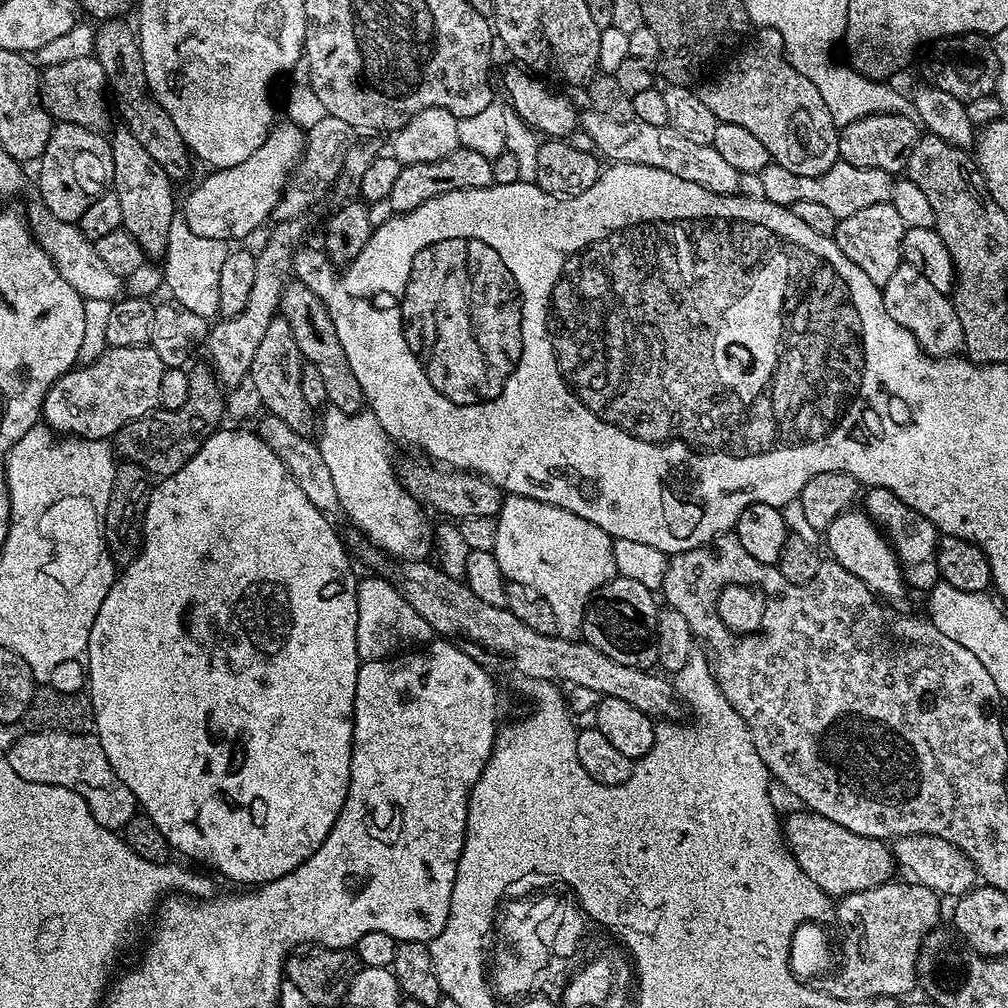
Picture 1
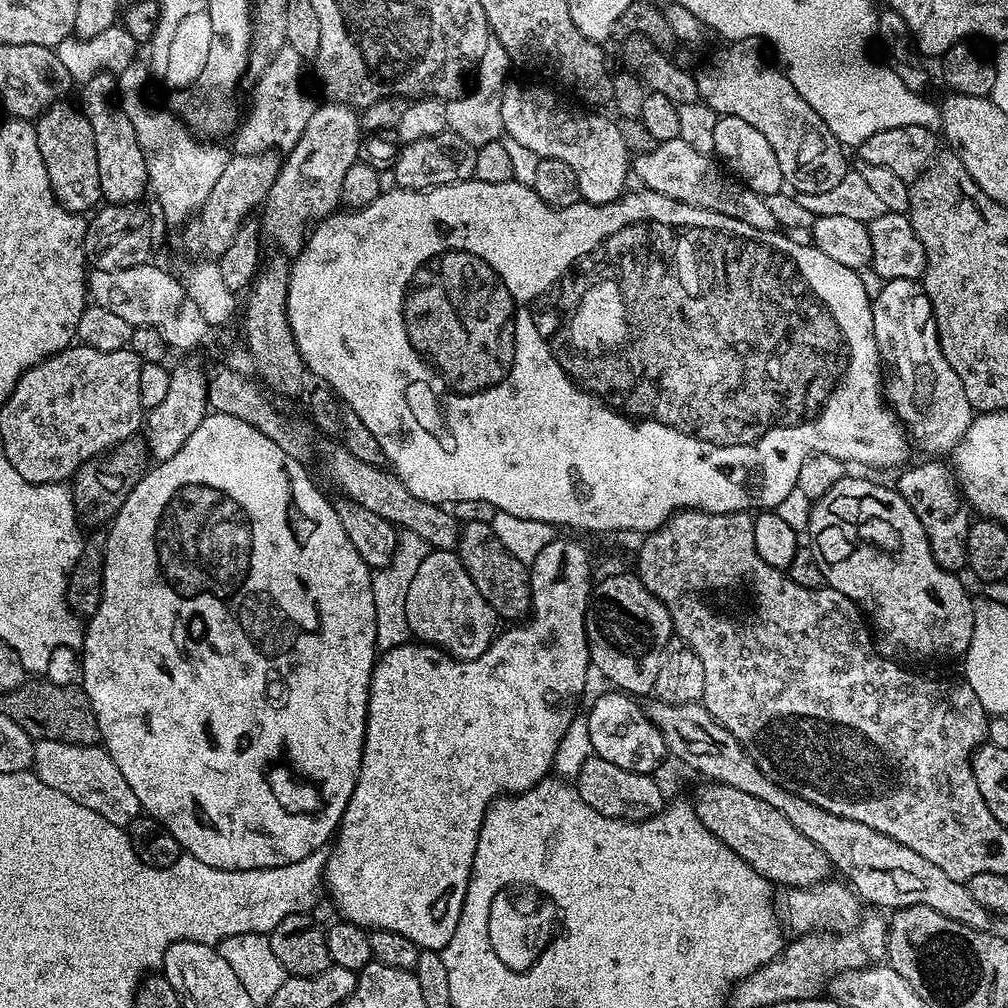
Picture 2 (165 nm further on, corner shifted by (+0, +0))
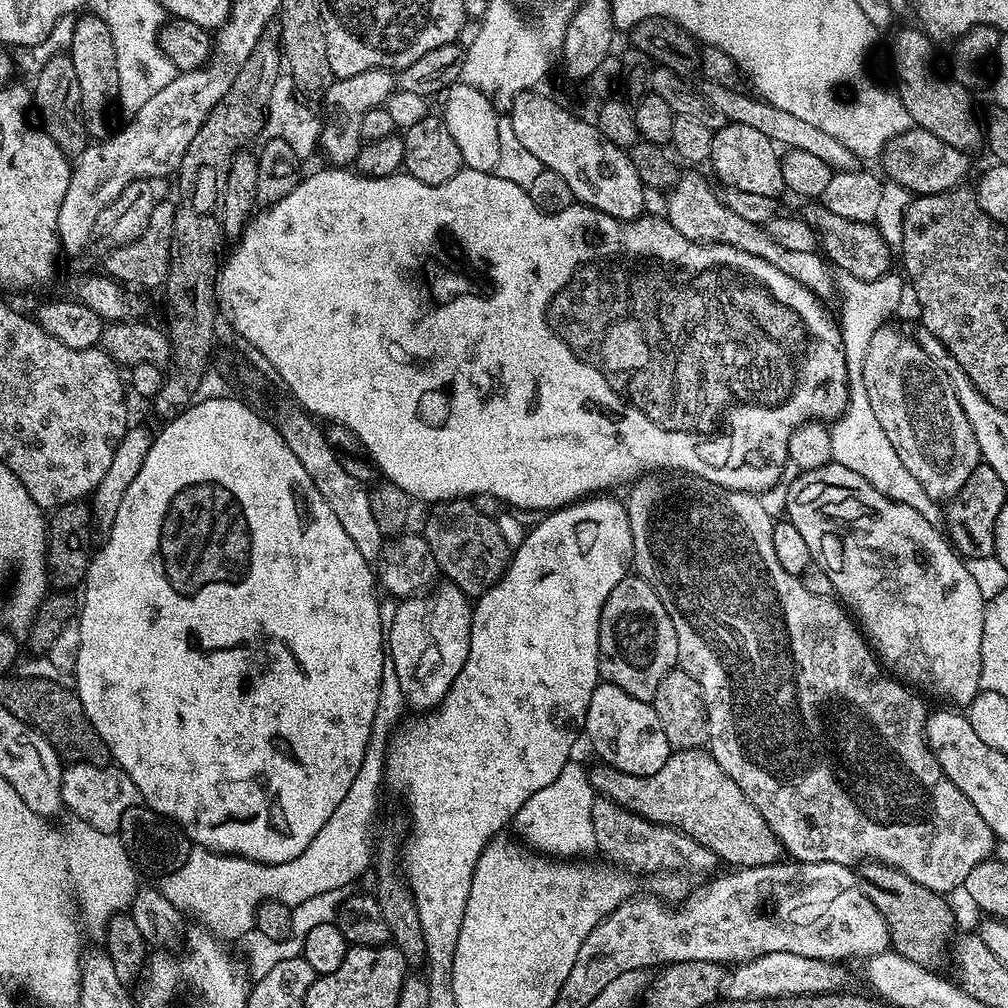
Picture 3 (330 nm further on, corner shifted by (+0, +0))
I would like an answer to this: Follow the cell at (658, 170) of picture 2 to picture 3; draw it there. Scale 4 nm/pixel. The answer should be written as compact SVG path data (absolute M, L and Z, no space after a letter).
M685 171L676 185L667 193L668 212L666 212L666 219L671 222L680 234L685 234L686 238L691 240L729 244L732 247L744 249L747 253L754 253L764 260L772 261L772 264L790 274L804 287L816 290L819 289L818 286L827 284L827 263L821 253L817 251L800 251L794 256L784 254L780 250L781 244L776 242L773 236L769 234L767 227L749 222L732 212L723 197L720 194L718 196L709 182L696 172L699 171Z

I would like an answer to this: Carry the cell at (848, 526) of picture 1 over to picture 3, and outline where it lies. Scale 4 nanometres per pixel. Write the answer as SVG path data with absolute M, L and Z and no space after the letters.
M833 462L818 470L800 472L797 477L797 480L788 488L786 518L800 531L806 546L810 546L810 554L814 563L822 566L822 570L826 570L826 574L830 574L833 593L854 613L859 627L869 645L874 649L881 665L895 679L909 686L915 686L917 689L925 688L925 690L920 689L925 693L937 692L938 695L945 696L946 699L953 700L954 703L961 704L961 706L969 705L975 696L981 692L982 632L986 628L984 619L986 596L980 593L980 584L976 581L975 574L967 568L969 565L965 563L960 553L952 547L947 535L937 525L926 522L926 518L922 518L922 514L918 514L918 510L914 510L902 502L894 502L890 498L886 498L886 494L874 490L874 486L870 486L870 482L866 482L866 478L862 478L862 474L854 474L854 470L846 470L846 466L841 464Z

